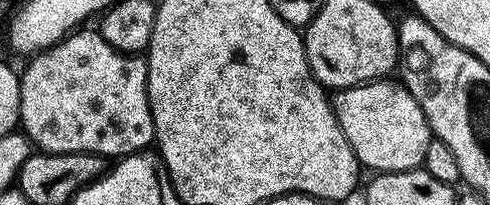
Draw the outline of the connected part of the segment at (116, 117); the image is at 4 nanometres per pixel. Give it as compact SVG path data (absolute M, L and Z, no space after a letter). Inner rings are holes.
M86 27L71 33L53 49L35 56L27 65L30 66L27 67L26 74L23 72L20 77L20 129L35 150L56 155L92 153L95 157L121 159L147 152L155 144L154 116L148 95L150 62L145 56L121 53L102 38L101 32L94 30L93 33L90 27Z

